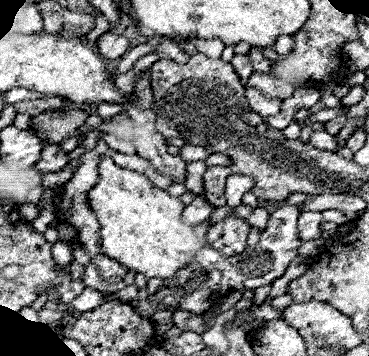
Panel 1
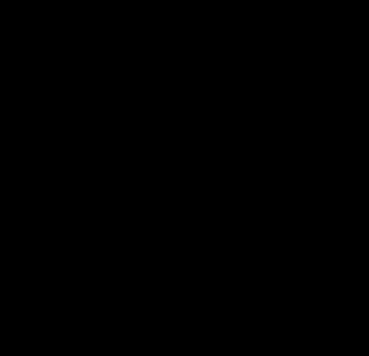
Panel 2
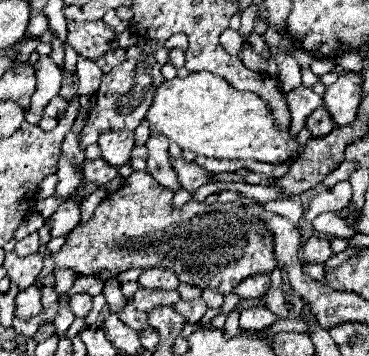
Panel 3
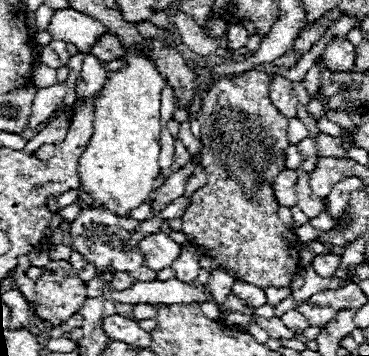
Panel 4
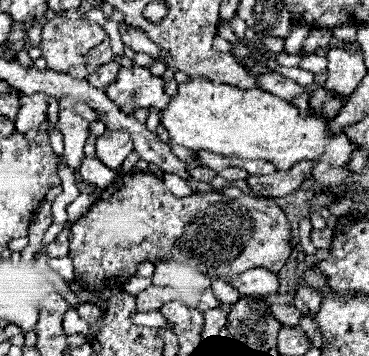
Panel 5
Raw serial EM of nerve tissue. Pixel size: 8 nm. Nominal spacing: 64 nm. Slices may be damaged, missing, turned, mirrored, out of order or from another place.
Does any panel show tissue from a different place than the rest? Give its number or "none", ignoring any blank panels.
none

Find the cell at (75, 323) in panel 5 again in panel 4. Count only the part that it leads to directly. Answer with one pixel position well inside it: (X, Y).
(354, 255)

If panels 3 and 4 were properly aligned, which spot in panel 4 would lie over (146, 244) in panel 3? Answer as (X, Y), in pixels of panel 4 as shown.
(255, 207)

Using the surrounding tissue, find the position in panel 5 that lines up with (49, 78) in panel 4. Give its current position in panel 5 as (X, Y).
(293, 49)

